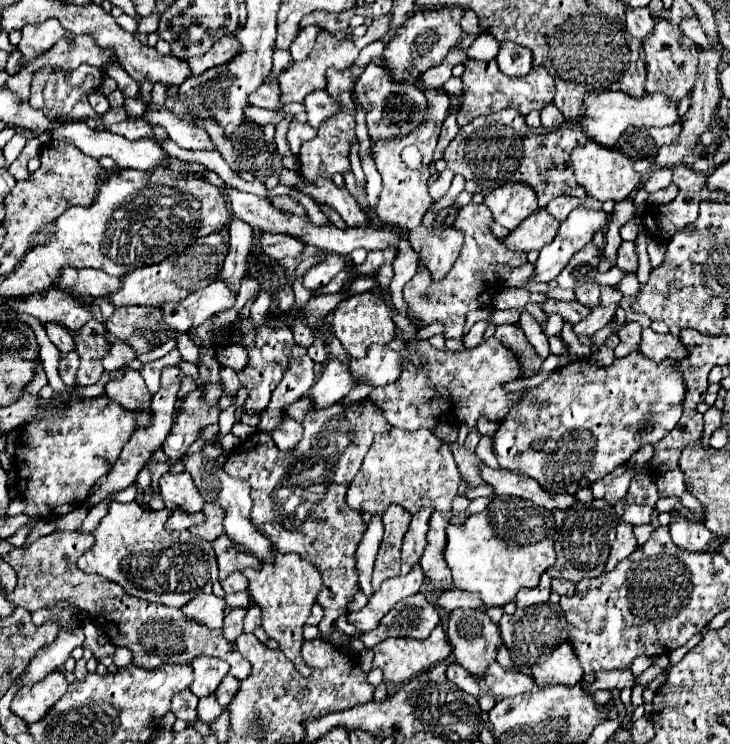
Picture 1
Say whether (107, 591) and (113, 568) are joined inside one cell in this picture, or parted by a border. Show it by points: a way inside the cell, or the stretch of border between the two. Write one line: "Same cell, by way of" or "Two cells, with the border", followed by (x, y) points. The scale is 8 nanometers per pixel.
Two cells, with the border (93, 533), (95, 543), (77, 561), (78, 568), (82, 572), (103, 576), (110, 580), (110, 582), (116, 582), (130, 596), (180, 609)

